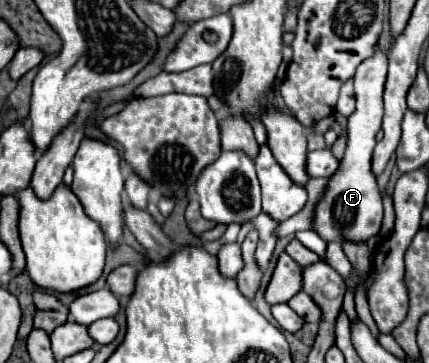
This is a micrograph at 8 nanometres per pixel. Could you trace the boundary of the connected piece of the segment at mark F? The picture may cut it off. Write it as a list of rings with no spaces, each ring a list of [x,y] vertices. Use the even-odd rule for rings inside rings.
[[[376,51],[374,57],[366,59],[354,77],[356,89],[356,113],[348,117],[348,137],[344,157],[340,161],[338,171],[330,177],[328,189],[316,205],[316,217],[312,217],[316,225],[316,233],[328,241],[368,241],[380,231],[382,225],[382,195],[376,183],[376,177],[370,171],[370,157],[376,145],[376,133],[380,131],[382,117],[384,117],[384,83],[386,83],[386,69],[388,59],[382,51]]]

